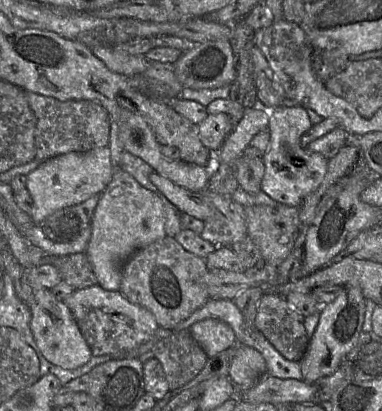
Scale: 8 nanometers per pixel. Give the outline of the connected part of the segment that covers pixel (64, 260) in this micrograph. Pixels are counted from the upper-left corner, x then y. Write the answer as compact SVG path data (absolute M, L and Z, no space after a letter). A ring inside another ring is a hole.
M85 252L64 256L47 256L43 263L52 264L61 274L62 281L74 289L82 289L97 284L96 276Z

